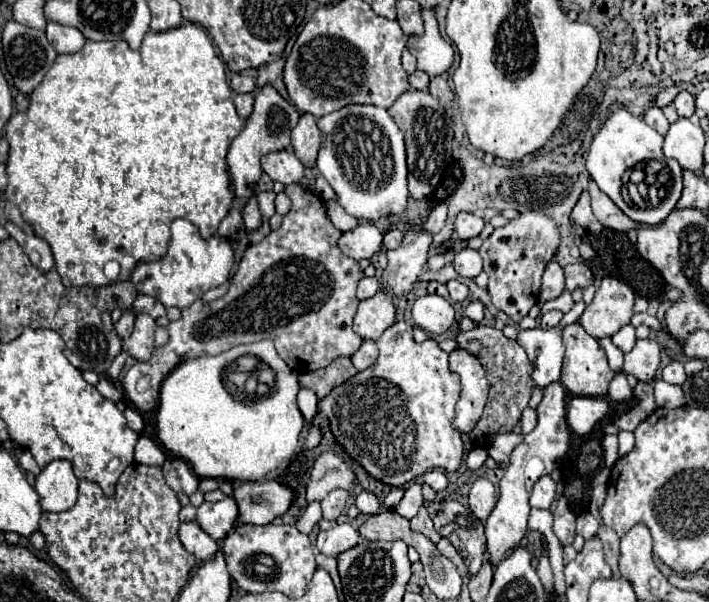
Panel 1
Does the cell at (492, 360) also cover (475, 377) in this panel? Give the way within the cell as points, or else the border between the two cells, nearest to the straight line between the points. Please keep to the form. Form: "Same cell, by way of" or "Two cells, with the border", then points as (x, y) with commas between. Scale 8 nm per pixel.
Two cells, with the border (456, 348), (463, 348), (465, 351), (470, 352), (471, 355), (477, 357), (482, 363), (486, 378), (488, 379), (488, 399)

